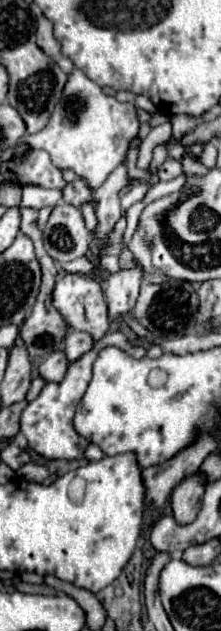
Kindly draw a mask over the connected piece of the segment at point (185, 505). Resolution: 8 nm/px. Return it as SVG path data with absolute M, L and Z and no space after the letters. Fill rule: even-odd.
M200 474L188 476L174 492L172 492L172 510L174 520L178 524L190 524L198 510L204 496L204 480Z

